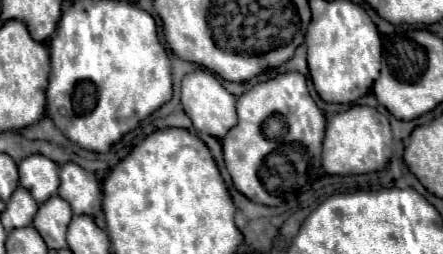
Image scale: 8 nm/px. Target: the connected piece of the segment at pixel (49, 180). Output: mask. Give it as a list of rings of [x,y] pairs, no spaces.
[[[31,154],[21,162],[17,162],[17,170],[21,186],[31,192],[37,204],[43,204],[47,198],[57,194],[59,166],[53,160],[45,158],[43,154]]]

